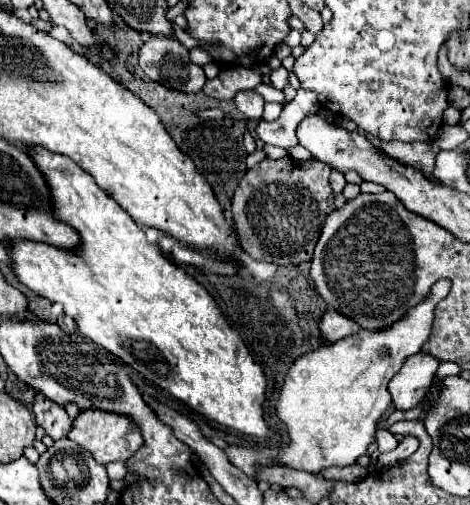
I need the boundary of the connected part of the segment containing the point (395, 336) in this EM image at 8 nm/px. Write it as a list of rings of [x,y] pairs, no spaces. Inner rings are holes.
[[[439,280],[423,304],[407,312],[407,320],[399,320],[383,332],[359,330],[347,340],[331,346],[309,350],[289,368],[275,412],[285,422],[289,444],[285,448],[247,448],[227,446],[225,452],[243,474],[257,480],[257,466],[285,466],[291,470],[321,472],[331,466],[351,466],[361,454],[367,452],[375,440],[379,418],[391,404],[387,384],[401,370],[405,360],[421,350],[431,332],[433,308],[447,296],[449,280]]]

